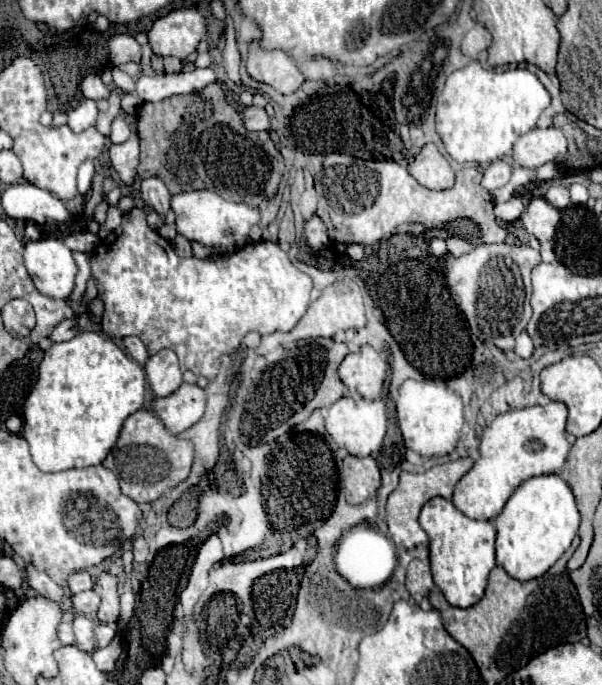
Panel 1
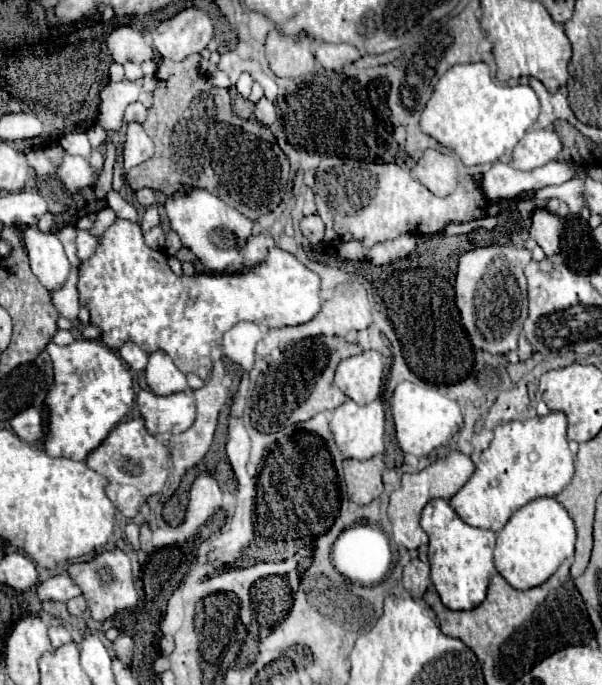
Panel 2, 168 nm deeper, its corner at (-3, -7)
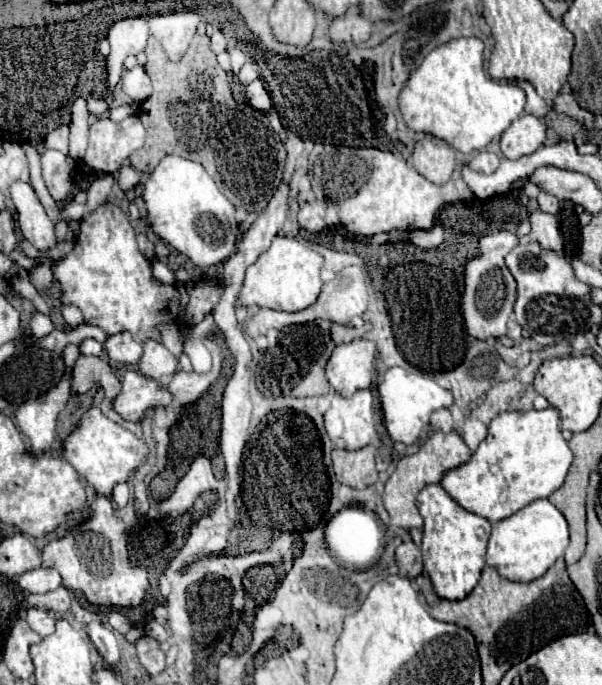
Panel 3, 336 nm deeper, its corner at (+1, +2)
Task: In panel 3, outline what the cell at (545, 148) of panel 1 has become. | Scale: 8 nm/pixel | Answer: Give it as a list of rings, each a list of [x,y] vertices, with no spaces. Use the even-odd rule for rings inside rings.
[[[534,115],[518,117],[500,139],[500,149],[506,159],[520,159],[534,153],[546,141],[546,125]]]

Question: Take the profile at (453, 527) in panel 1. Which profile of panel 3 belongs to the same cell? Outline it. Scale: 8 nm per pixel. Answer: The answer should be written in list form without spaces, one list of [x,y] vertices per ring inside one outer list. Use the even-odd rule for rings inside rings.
[[[428,485],[418,495],[418,511],[424,517],[422,557],[424,569],[430,575],[434,591],[442,599],[458,601],[472,593],[480,573],[486,565],[486,543],[490,537],[490,523],[484,517],[462,509],[440,485]]]

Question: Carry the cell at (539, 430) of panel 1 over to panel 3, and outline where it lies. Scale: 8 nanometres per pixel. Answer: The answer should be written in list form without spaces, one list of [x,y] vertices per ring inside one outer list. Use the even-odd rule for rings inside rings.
[[[558,409],[506,411],[488,425],[488,437],[478,445],[468,463],[448,471],[440,485],[466,511],[498,523],[536,499],[554,493],[566,479],[572,451],[560,431]]]

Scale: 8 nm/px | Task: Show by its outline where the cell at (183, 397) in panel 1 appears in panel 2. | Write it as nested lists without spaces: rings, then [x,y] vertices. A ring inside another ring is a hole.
[[[140,390],[136,394],[136,406],[144,418],[150,434],[180,434],[188,430],[196,418],[196,406],[192,392],[176,392],[170,396],[152,394],[152,390]]]

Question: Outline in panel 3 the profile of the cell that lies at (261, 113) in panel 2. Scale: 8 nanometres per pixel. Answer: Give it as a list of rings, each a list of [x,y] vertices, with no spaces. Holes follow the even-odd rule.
[[[256,79],[256,81],[252,81],[252,83],[246,87],[246,99],[248,99],[248,103],[250,103],[254,109],[258,109],[258,111],[268,111],[270,105],[272,105],[270,93],[266,91],[262,79]]]

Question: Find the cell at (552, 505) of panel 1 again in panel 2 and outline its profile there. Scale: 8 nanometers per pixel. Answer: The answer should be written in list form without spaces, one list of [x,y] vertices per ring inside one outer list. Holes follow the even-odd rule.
[[[536,498],[522,506],[508,524],[496,532],[494,566],[504,580],[516,590],[530,590],[546,582],[558,566],[574,556],[576,528],[568,512],[556,502],[556,498]]]

